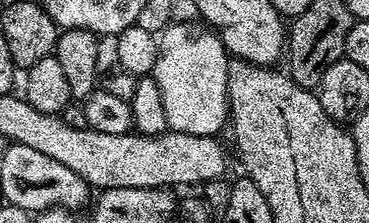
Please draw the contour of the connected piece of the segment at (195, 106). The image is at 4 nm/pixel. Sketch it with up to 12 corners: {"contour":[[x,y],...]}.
{"contour":[[173,22],[156,65],[171,131],[216,136],[230,120],[230,54]]}

